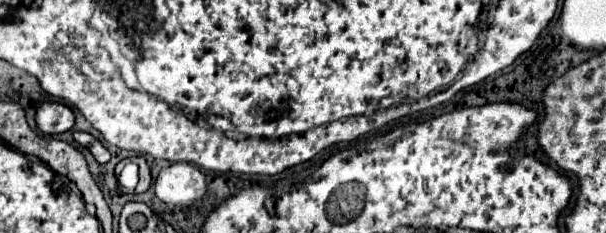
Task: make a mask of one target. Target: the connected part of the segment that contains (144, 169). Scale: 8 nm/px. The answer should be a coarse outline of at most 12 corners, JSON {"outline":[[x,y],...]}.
{"outline":[[135,157],[139,165],[139,183],[135,195],[147,191],[151,185],[151,169],[145,157]]}

